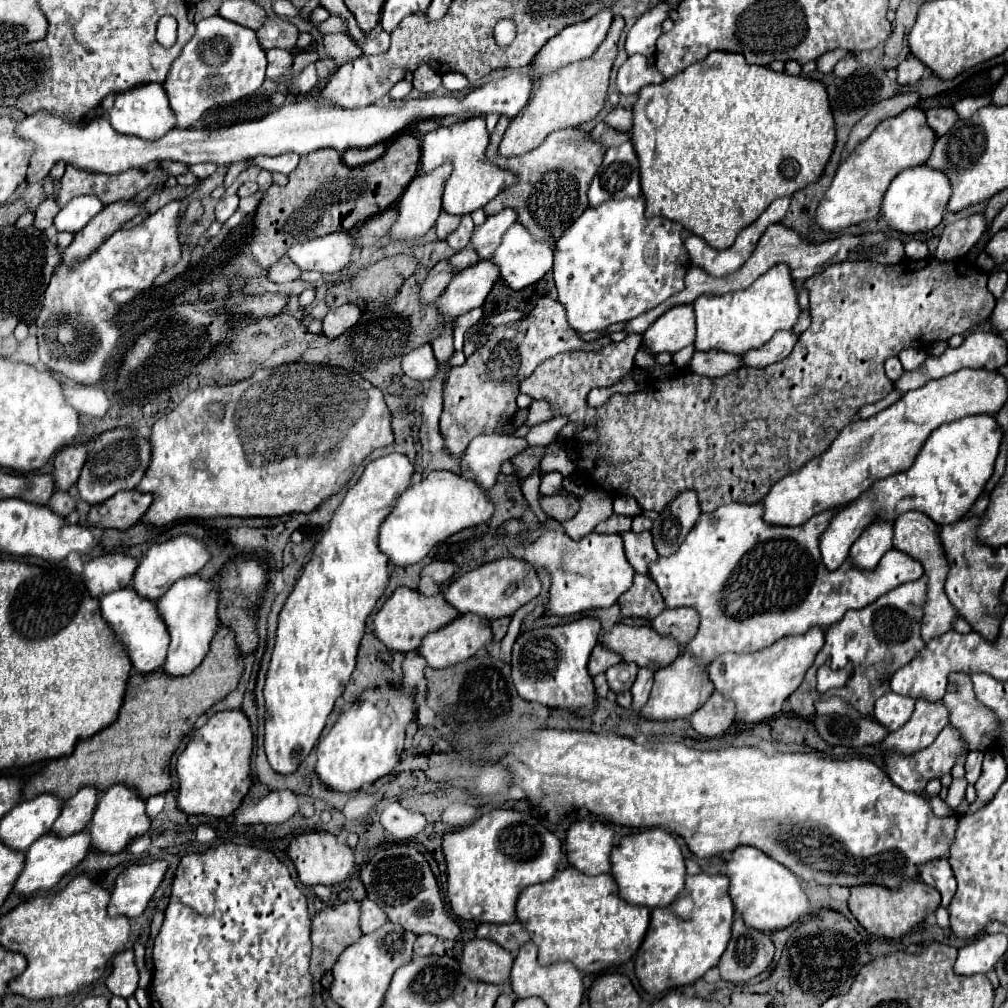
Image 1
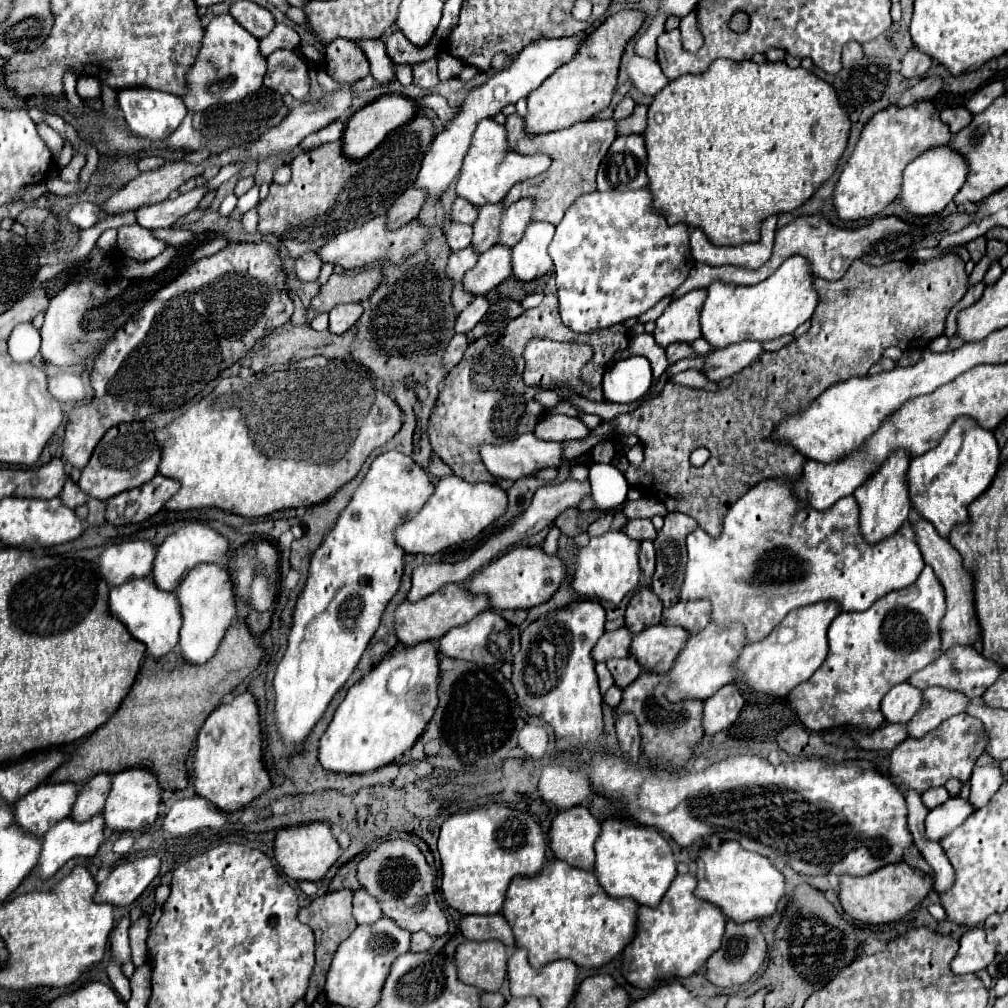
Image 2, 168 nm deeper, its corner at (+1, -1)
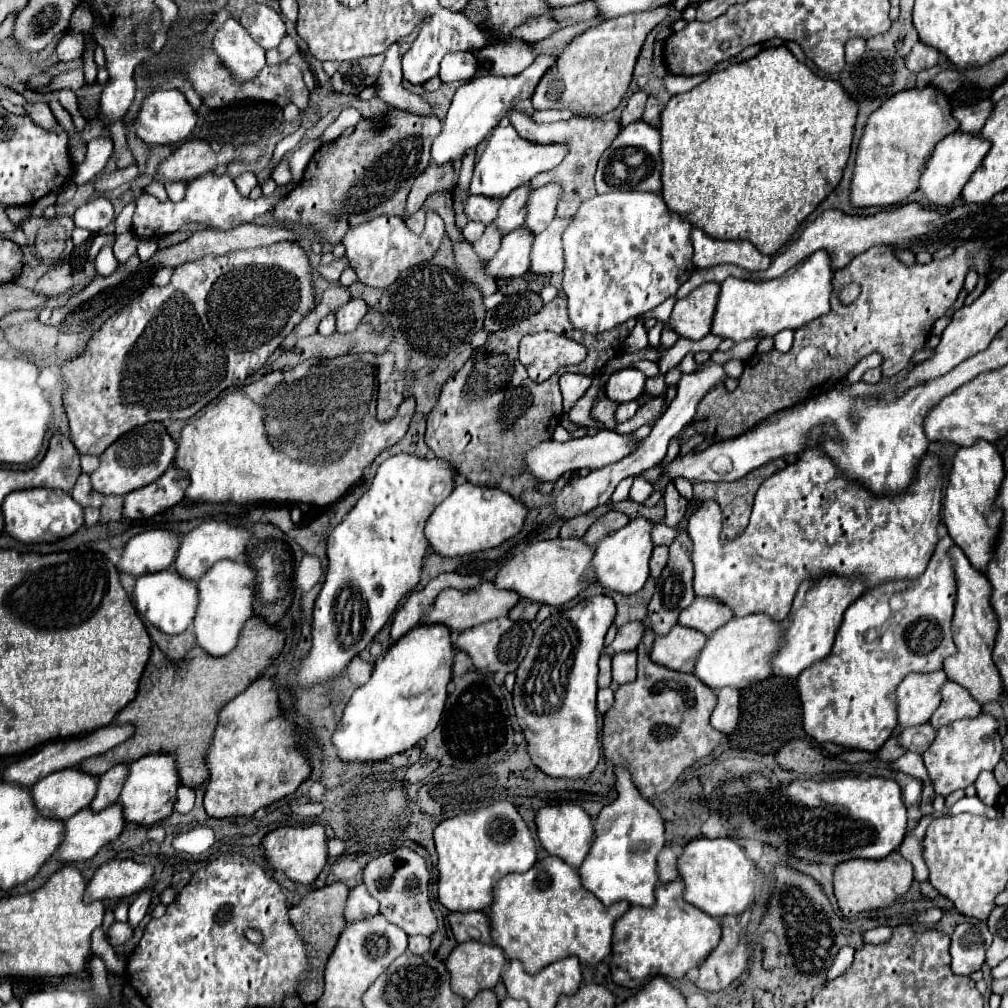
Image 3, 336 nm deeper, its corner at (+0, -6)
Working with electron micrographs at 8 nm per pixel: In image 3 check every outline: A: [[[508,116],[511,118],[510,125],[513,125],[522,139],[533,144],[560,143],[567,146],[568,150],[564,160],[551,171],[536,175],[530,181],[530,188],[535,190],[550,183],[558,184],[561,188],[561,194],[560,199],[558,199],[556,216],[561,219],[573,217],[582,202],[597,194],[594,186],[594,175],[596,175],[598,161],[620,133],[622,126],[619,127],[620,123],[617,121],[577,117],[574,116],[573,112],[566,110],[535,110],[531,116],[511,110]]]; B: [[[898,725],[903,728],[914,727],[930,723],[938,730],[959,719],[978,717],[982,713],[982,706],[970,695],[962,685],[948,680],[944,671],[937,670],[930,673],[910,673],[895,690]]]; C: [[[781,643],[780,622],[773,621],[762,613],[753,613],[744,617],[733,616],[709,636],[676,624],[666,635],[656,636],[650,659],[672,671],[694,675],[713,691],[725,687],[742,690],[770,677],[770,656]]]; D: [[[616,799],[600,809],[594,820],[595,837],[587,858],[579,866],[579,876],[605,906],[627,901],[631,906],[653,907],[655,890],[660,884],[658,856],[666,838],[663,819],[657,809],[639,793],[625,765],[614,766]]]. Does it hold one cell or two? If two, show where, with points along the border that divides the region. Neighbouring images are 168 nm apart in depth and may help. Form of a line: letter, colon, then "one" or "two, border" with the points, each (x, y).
A: two, border (531, 116), (534, 121), (540, 123), (573, 117)
B: two, border (947, 679), (940, 687), (940, 702), (930, 715), (929, 721)
C: two, border (707, 636), (694, 660), (692, 673)
D: one

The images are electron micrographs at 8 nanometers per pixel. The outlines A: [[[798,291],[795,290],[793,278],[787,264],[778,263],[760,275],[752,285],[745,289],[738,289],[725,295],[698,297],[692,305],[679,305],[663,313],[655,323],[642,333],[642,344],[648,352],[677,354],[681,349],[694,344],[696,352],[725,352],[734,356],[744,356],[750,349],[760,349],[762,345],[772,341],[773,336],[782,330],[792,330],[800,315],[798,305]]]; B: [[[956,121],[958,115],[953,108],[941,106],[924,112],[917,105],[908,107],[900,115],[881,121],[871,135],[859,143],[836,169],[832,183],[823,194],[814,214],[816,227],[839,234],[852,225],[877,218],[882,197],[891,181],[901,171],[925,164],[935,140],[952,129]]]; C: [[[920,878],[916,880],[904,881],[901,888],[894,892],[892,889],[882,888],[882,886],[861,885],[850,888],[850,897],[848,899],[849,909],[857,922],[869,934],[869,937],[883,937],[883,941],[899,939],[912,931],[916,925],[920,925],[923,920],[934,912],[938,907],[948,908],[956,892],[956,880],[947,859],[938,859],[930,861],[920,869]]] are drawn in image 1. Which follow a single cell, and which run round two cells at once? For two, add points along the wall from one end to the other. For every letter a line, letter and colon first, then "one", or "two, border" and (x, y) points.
A: two, border (692, 305), (695, 324), (694, 343)
B: two, border (925, 112), (926, 124), (937, 137)
C: two, border (919, 879), (922, 879), (939, 893), (940, 905)

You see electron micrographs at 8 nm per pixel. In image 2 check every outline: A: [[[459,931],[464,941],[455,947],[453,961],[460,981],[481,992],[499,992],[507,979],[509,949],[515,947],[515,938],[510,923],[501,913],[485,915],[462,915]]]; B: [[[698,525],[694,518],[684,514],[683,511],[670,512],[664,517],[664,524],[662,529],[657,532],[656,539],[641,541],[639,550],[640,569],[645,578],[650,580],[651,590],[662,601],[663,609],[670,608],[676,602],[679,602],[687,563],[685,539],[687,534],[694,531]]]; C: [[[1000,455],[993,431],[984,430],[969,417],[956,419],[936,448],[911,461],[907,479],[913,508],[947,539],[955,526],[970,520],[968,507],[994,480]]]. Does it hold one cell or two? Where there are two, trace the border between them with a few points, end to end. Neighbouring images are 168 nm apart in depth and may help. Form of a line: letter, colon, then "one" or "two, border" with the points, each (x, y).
A: two, border (464, 939), (482, 940), (495, 938), (509, 948)
B: two, border (653, 540), (655, 562), (650, 578)
C: one

